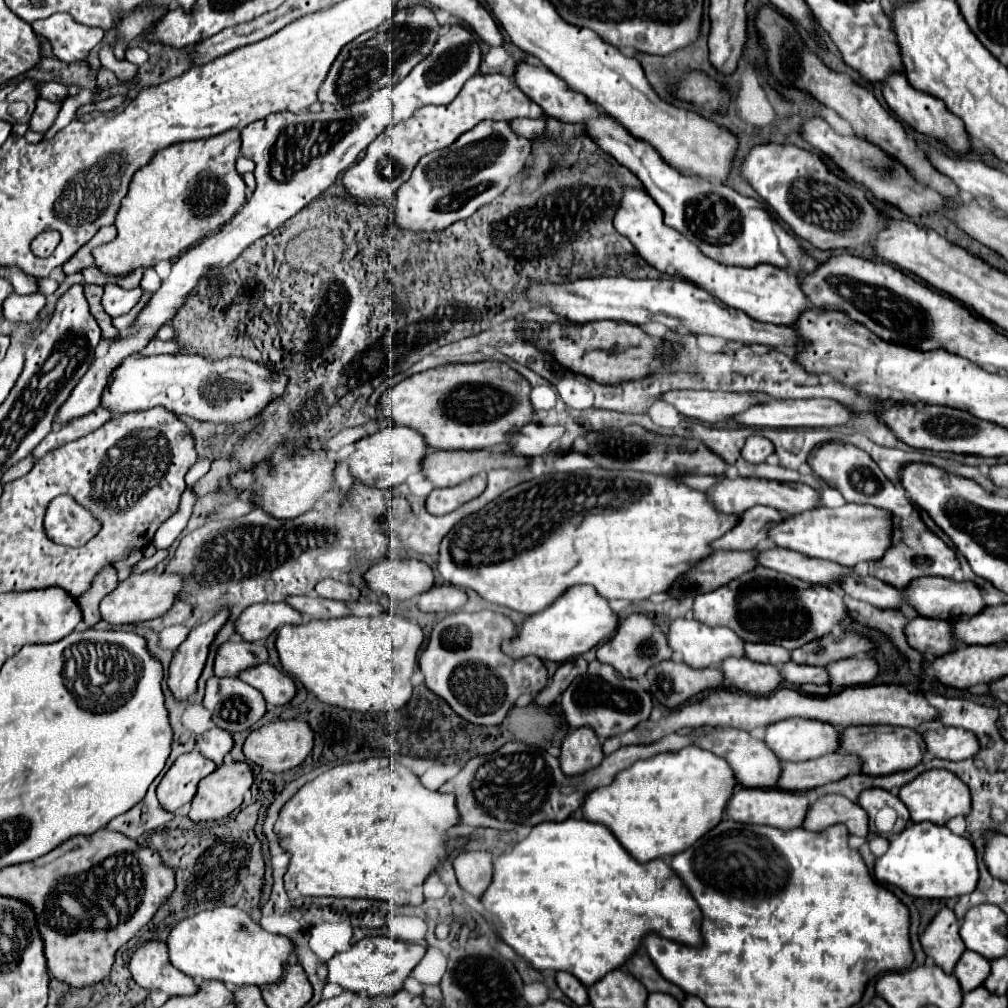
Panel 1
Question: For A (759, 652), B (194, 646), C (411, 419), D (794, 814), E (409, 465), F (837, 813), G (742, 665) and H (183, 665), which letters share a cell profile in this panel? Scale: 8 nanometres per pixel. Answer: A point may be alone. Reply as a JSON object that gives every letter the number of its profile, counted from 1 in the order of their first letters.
{"A":1,"B":2,"C":3,"D":4,"E":5,"F":6,"G":7,"H":2}

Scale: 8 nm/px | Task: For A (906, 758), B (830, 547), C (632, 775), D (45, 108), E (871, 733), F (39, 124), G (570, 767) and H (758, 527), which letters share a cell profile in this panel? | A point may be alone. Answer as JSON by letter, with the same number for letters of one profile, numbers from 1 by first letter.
{"A":1,"B":2,"C":3,"D":4,"E":1,"F":4,"G":5,"H":6}

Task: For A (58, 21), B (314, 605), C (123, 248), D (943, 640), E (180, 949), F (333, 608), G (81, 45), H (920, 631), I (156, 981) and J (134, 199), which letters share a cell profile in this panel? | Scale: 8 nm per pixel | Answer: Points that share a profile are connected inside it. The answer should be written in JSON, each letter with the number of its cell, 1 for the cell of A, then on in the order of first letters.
{"A":1,"B":2,"C":3,"D":4,"E":5,"F":2,"G":1,"H":4,"I":6,"J":3}

